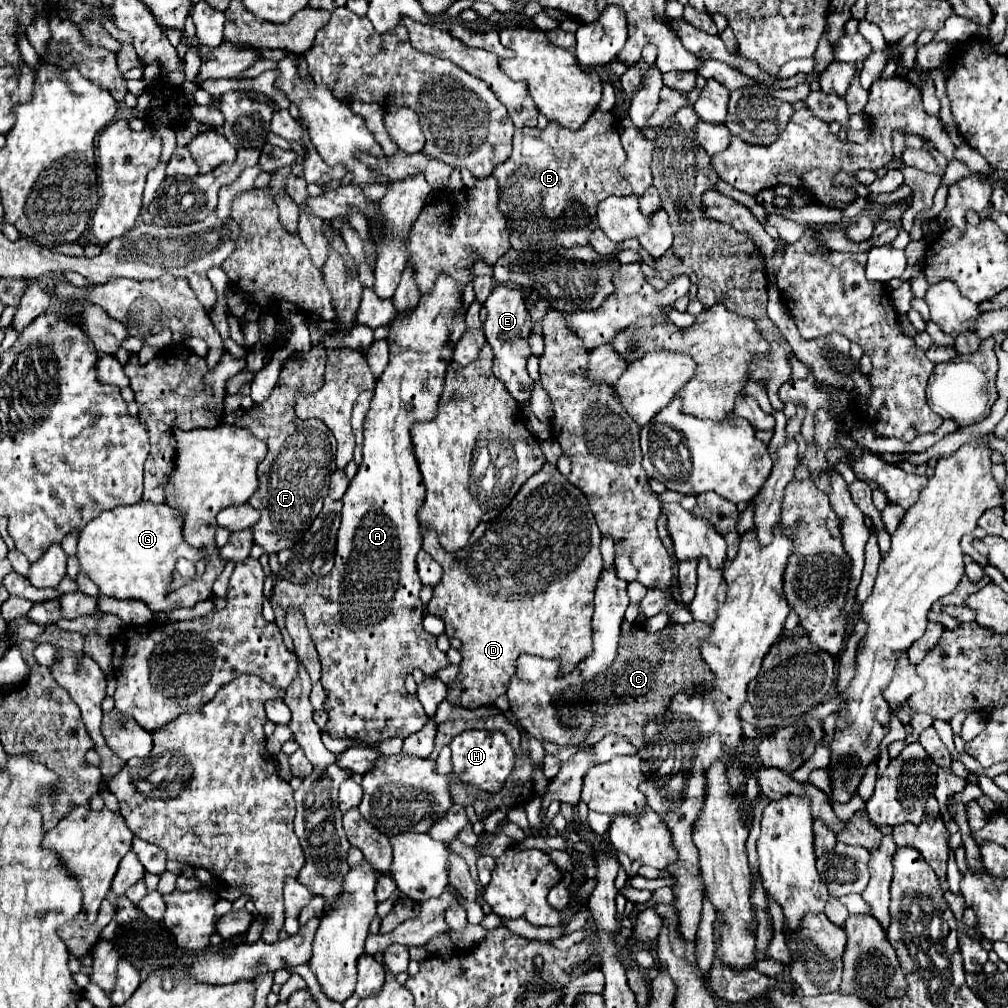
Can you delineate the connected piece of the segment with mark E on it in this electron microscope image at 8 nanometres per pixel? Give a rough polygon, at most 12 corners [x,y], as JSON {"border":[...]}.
{"border":[[497,285],[485,337],[493,373],[525,405],[533,379],[523,291]]}

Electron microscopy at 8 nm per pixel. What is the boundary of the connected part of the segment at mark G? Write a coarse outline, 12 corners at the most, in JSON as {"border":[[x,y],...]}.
{"border":[[165,503],[103,511],[75,553],[103,595],[153,613],[211,597],[225,567],[169,589],[175,561],[195,561]]}

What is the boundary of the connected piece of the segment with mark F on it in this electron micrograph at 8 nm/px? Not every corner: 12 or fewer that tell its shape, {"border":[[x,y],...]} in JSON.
{"border":[[323,333],[281,369],[279,387],[235,419],[269,447],[249,499],[253,543],[293,547],[319,515],[333,433],[293,411],[317,383]]}

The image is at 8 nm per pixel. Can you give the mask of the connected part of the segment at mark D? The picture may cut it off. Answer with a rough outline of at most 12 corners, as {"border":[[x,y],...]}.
{"border":[[555,465],[447,553],[427,603],[463,641],[449,701],[521,653],[593,651],[601,533]]}

